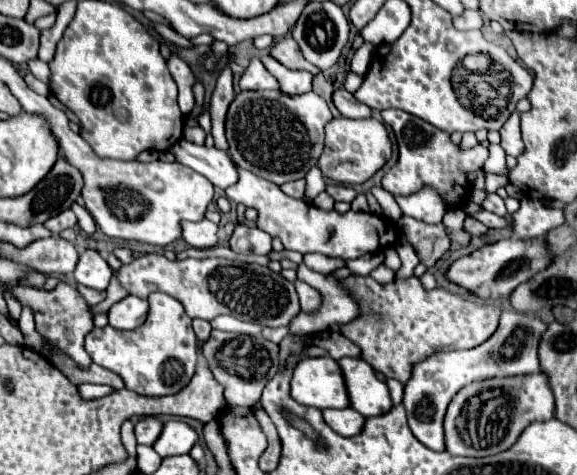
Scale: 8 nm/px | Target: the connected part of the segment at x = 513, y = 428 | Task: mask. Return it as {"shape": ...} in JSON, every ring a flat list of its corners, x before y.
{"shape":[[537,372,535,376,513,376,469,384,455,394,447,408,445,450,455,456,493,456,511,448,529,424,551,420,553,410,553,394,543,372]]}

